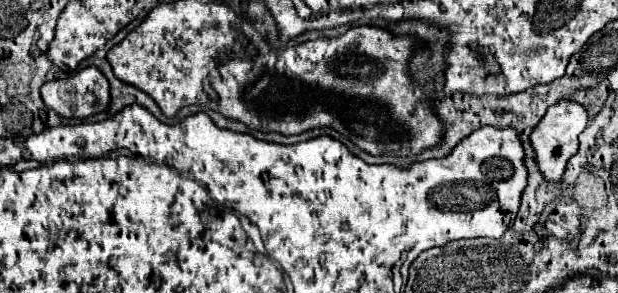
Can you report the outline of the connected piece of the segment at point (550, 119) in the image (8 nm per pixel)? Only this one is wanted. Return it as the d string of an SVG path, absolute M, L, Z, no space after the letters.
M561 100L557 104L553 104L545 116L541 118L541 122L533 128L529 140L531 140L531 148L535 152L535 162L539 166L539 172L541 176L547 180L547 182L559 182L563 172L565 172L565 166L567 166L567 160L577 154L577 146L579 146L579 140L577 136L585 130L587 126L587 112L583 106L579 106L577 102L573 100Z

